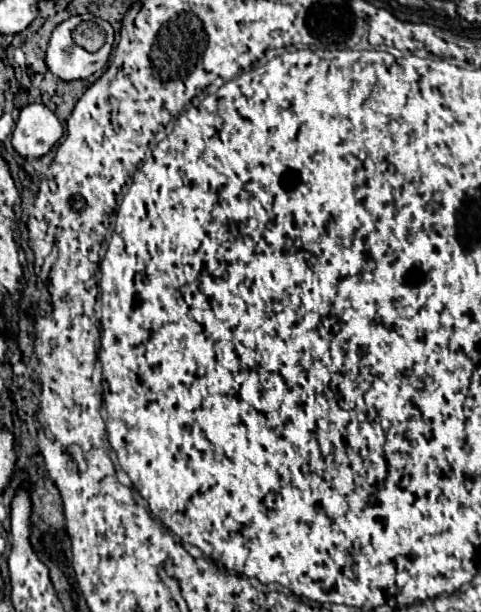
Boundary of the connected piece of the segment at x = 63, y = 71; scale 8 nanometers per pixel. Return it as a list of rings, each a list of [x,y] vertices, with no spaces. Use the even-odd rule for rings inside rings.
[[[90,13],[70,17],[70,19],[66,19],[64,23],[60,23],[60,25],[52,31],[52,37],[50,37],[50,43],[48,43],[48,49],[46,49],[46,67],[48,67],[60,81],[88,79],[92,73],[104,69],[104,65],[108,63],[110,51],[112,51],[112,43],[114,43],[114,31],[112,31],[112,27],[110,27],[108,23],[100,21],[98,17],[94,17],[94,15],[90,15]],[[80,21],[96,21],[96,23],[106,31],[106,43],[104,43],[96,53],[88,53],[86,49],[78,47],[78,45],[72,41],[72,29],[74,29]]]

